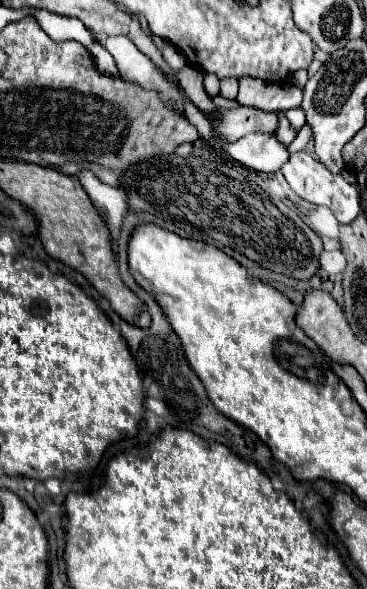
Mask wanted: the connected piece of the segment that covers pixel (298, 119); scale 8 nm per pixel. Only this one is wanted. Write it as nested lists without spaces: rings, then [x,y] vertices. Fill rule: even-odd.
[[[289,108],[289,110],[285,112],[285,116],[287,116],[287,120],[291,122],[293,128],[301,128],[301,126],[305,124],[305,114],[303,114],[301,108]]]

